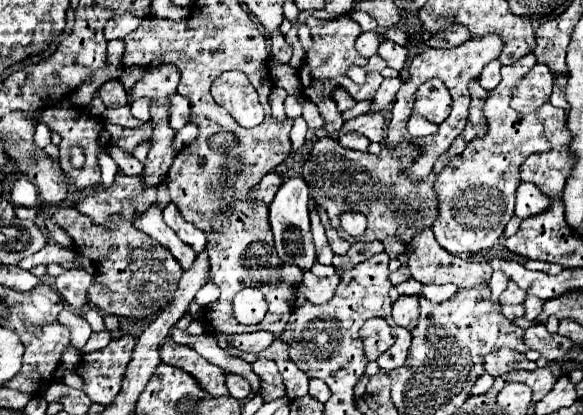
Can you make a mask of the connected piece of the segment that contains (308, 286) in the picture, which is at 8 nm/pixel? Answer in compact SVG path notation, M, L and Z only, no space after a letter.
M305 272L303 276L303 282L299 284L299 292L315 302L315 304L323 304L327 300L331 300L331 296L335 294L335 288L339 284L339 276L333 274L333 276L327 276L327 278L317 278L315 274L311 272Z

